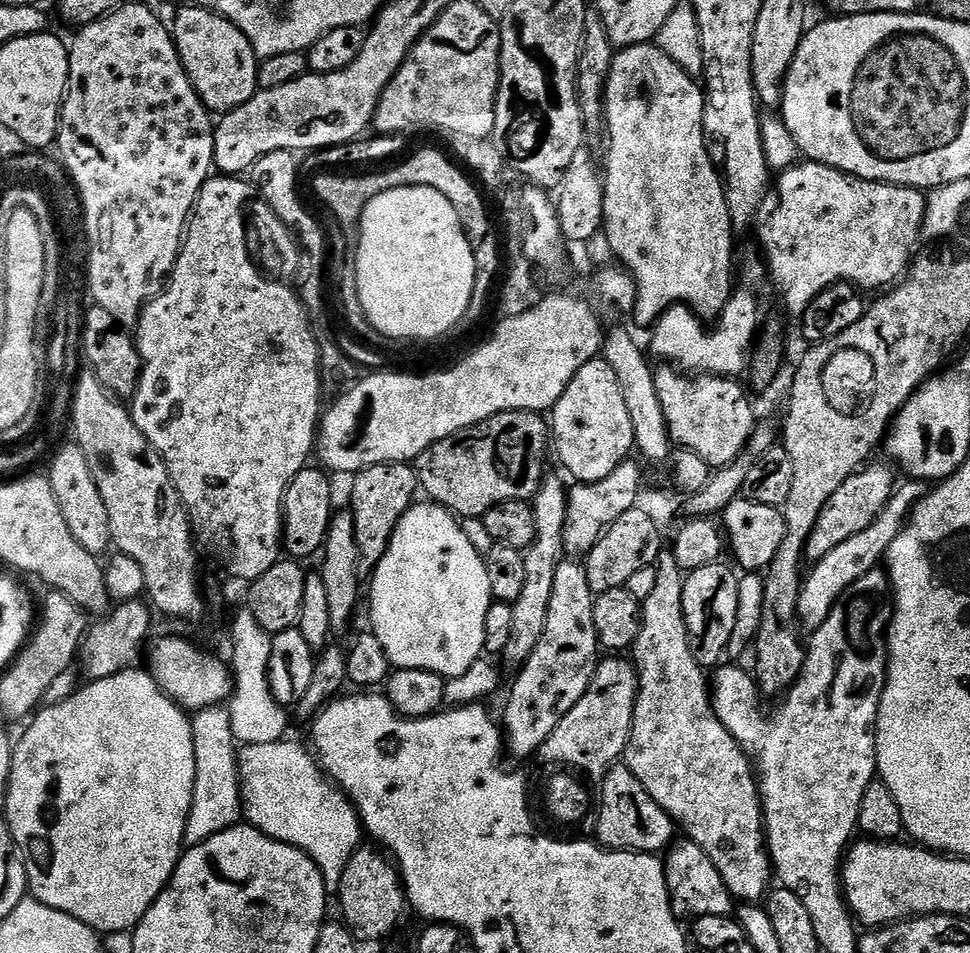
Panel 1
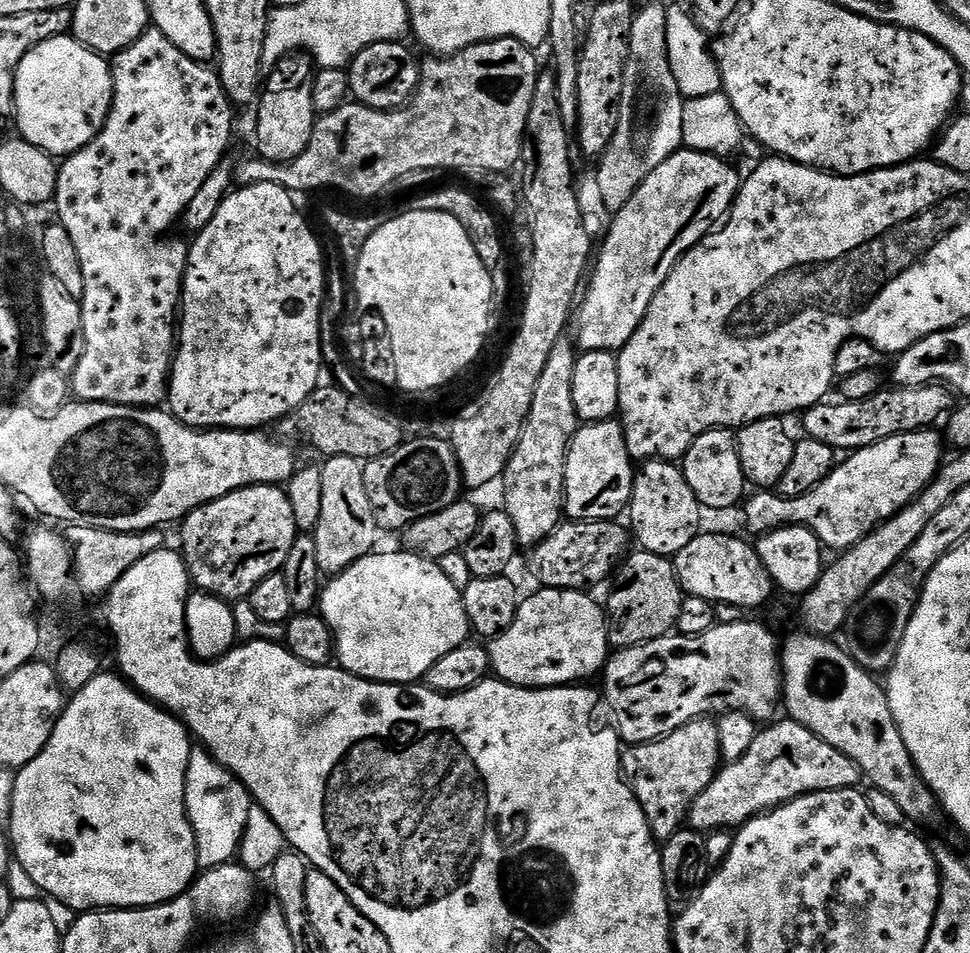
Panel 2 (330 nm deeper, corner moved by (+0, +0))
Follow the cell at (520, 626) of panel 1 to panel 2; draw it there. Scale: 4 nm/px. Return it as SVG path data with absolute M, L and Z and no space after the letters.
M562 338L554 342L554 350L550 350L542 378L538 378L534 402L530 406L520 440L502 477L502 508L508 513L510 522L514 522L516 542L521 549L535 548L562 523L566 458L578 427L574 410L574 366L577 355L577 345L571 339Z

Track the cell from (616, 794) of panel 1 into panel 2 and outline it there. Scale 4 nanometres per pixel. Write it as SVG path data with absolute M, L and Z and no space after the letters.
M783 719L761 727L750 750L746 750L742 758L721 767L706 790L702 790L702 794L698 794L690 806L686 817L687 827L701 834L736 830L763 812L771 812L800 796L811 792L856 788L861 783L860 767L850 762L842 750L834 750L830 742L822 742L822 738L806 730L806 726L797 720Z

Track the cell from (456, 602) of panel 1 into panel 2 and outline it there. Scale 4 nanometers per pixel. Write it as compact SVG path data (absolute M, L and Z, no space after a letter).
M399 550L400 552L380 551L373 551L371 554L362 557L358 562L354 562L345 572L340 572L338 575L331 577L323 585L320 593L318 612L330 626L332 637L336 640L335 659L344 671L363 680L372 680L376 684L414 684L423 681L426 670L430 670L430 666L434 666L434 662L438 662L438 658L450 654L450 650L458 650L458 646L469 643L470 625L464 609L464 597L461 589L456 588L454 582L450 582L450 578L446 578L446 574L442 574L437 561L428 560L425 556L407 550Z

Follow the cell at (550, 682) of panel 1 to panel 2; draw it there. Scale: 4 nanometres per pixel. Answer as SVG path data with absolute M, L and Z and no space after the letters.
M616 418L593 424L581 423L568 447L563 515L568 520L581 522L623 517L632 497L635 480L634 461L626 446L623 423Z

